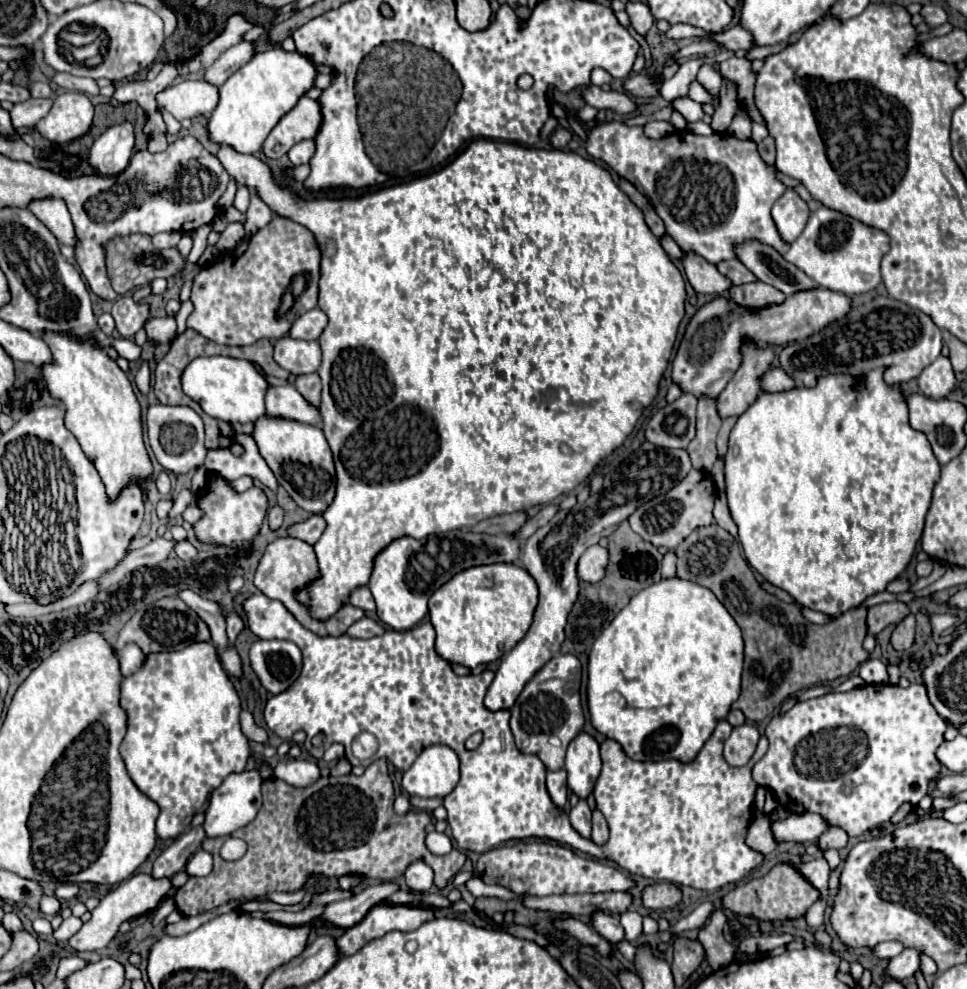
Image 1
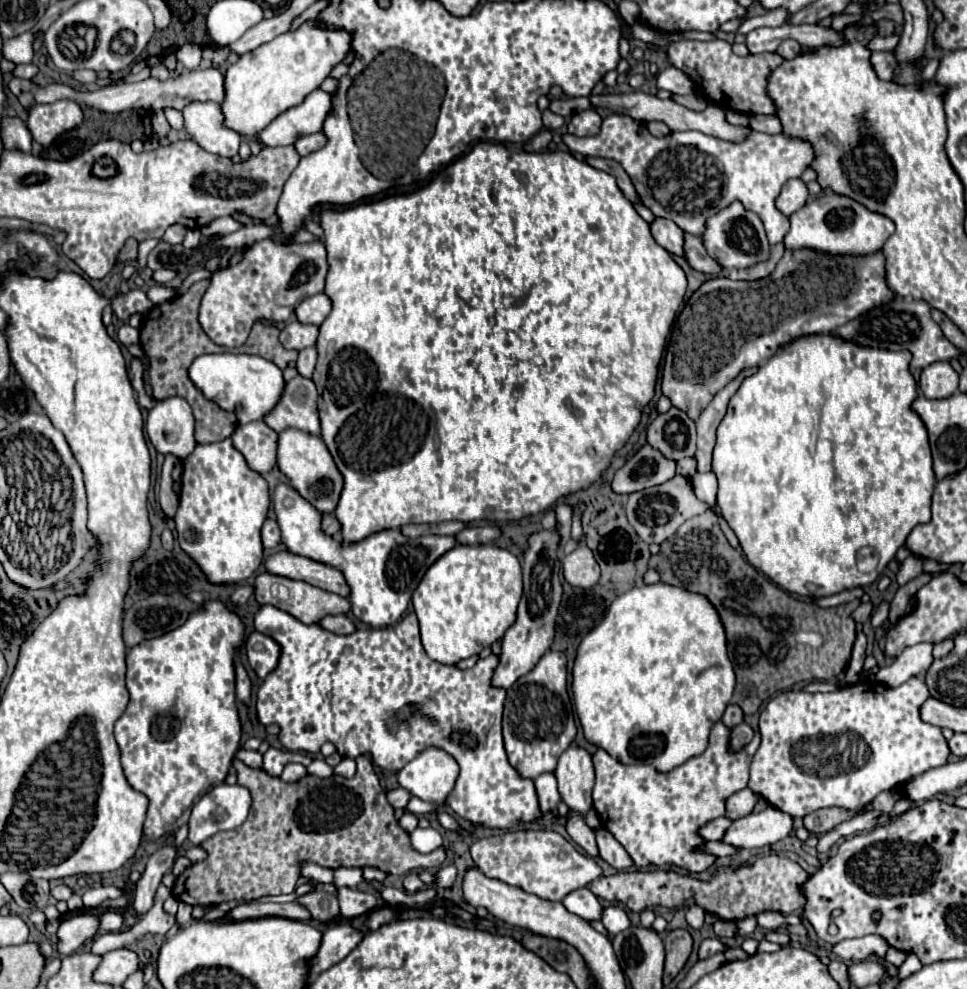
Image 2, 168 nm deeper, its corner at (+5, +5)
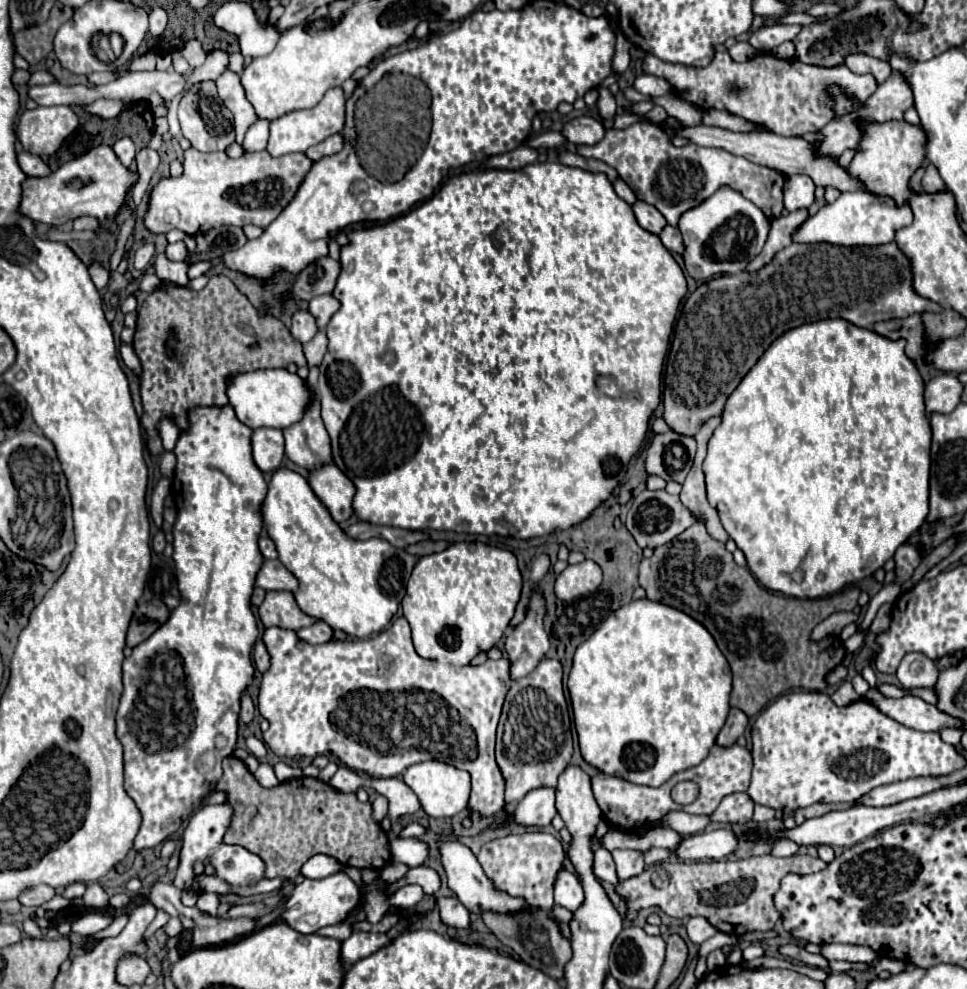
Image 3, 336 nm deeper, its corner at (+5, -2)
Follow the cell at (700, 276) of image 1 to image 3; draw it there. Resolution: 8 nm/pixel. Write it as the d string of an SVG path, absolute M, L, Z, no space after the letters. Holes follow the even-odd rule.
M637 199L631 209L633 209L635 219L639 221L639 225L643 229L655 233L655 235L659 235L659 231L667 225L667 221L663 219L663 215L655 207L649 205L649 203L645 203L645 201L641 201L641 199Z

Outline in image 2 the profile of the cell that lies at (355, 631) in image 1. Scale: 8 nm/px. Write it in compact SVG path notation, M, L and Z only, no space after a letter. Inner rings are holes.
M343 614L327 616L327 620L321 620L319 626L329 630L329 632L333 632L333 634L353 634L357 630L353 620L349 616L343 616Z

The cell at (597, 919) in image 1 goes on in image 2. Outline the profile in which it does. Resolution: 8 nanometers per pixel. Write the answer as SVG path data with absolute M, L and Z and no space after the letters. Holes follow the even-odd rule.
M579 888L579 890L571 892L571 896L565 896L563 906L587 922L603 918L603 906L601 906L599 898L593 896L591 892L587 892L587 888Z

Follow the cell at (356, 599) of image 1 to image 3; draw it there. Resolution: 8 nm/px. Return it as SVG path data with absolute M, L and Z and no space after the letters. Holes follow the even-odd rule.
M279 559L263 561L257 573L257 585L265 591L297 591L297 579L279 563Z

